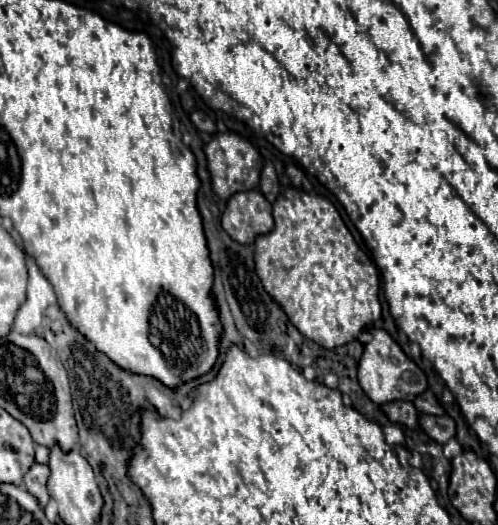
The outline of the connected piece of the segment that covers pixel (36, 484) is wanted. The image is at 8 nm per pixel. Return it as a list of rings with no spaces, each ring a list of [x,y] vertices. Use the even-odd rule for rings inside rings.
[[[37,462],[29,468],[29,472],[27,472],[25,478],[23,478],[27,492],[31,492],[31,494],[39,500],[39,506],[41,506],[41,508],[45,508],[47,502],[49,502],[47,480],[49,480],[49,466],[37,464]]]

